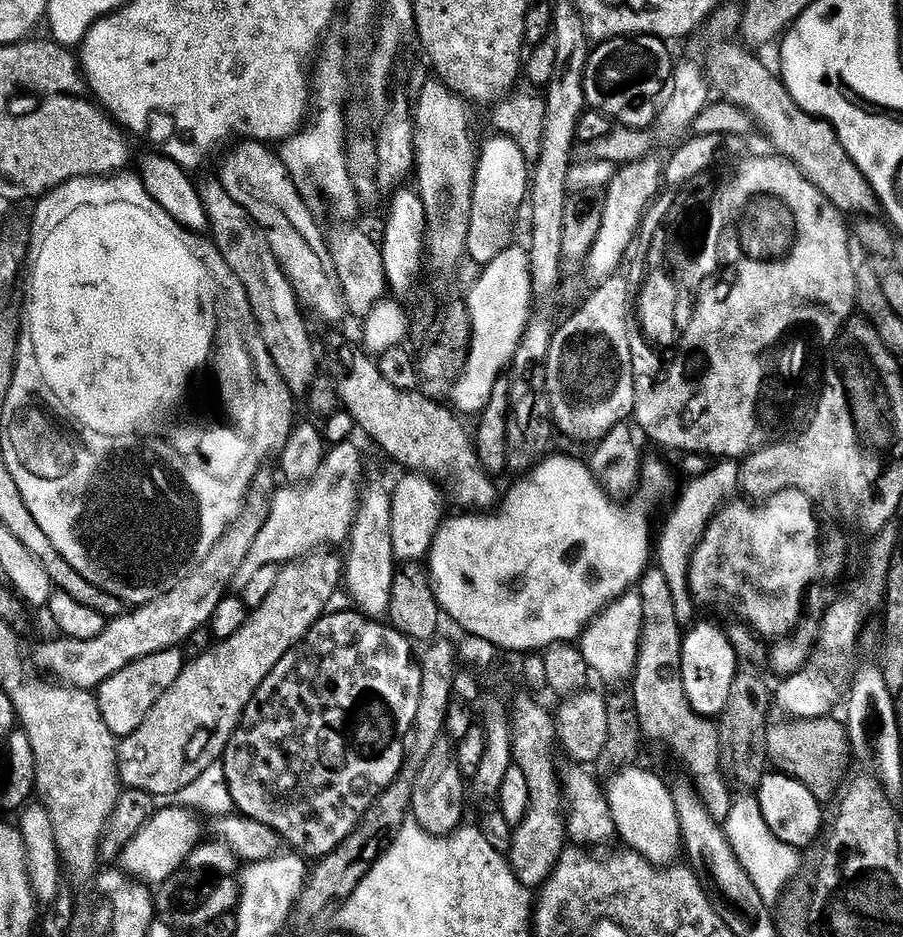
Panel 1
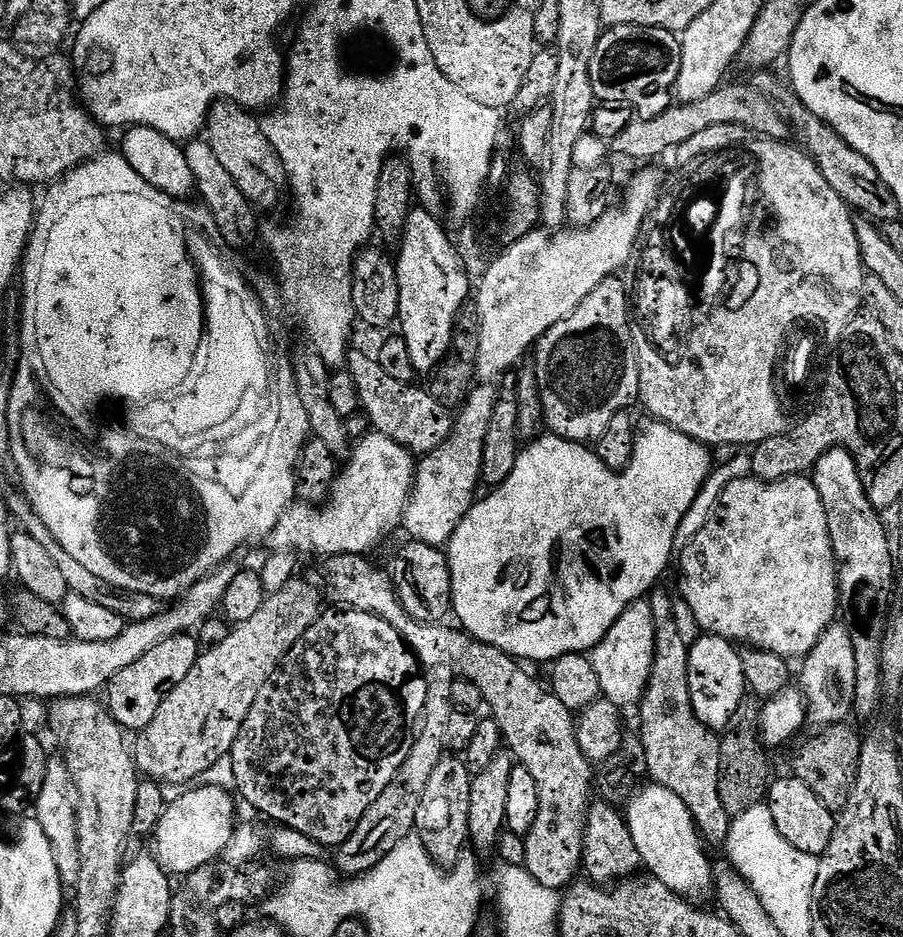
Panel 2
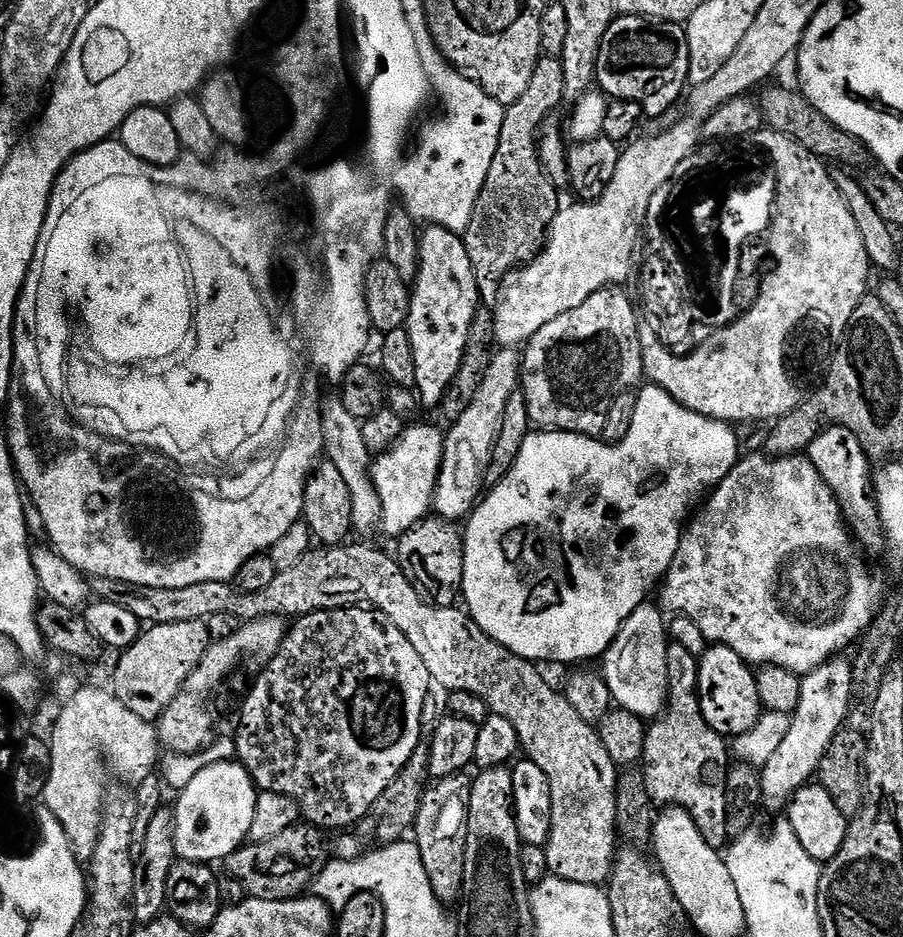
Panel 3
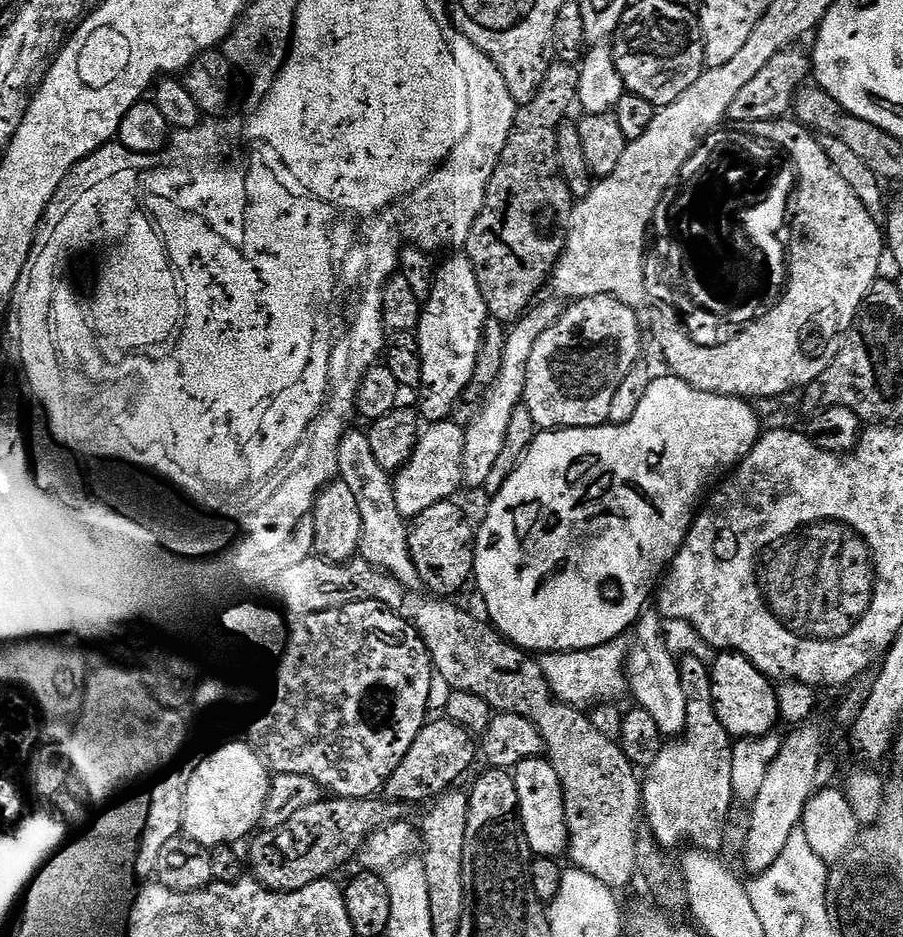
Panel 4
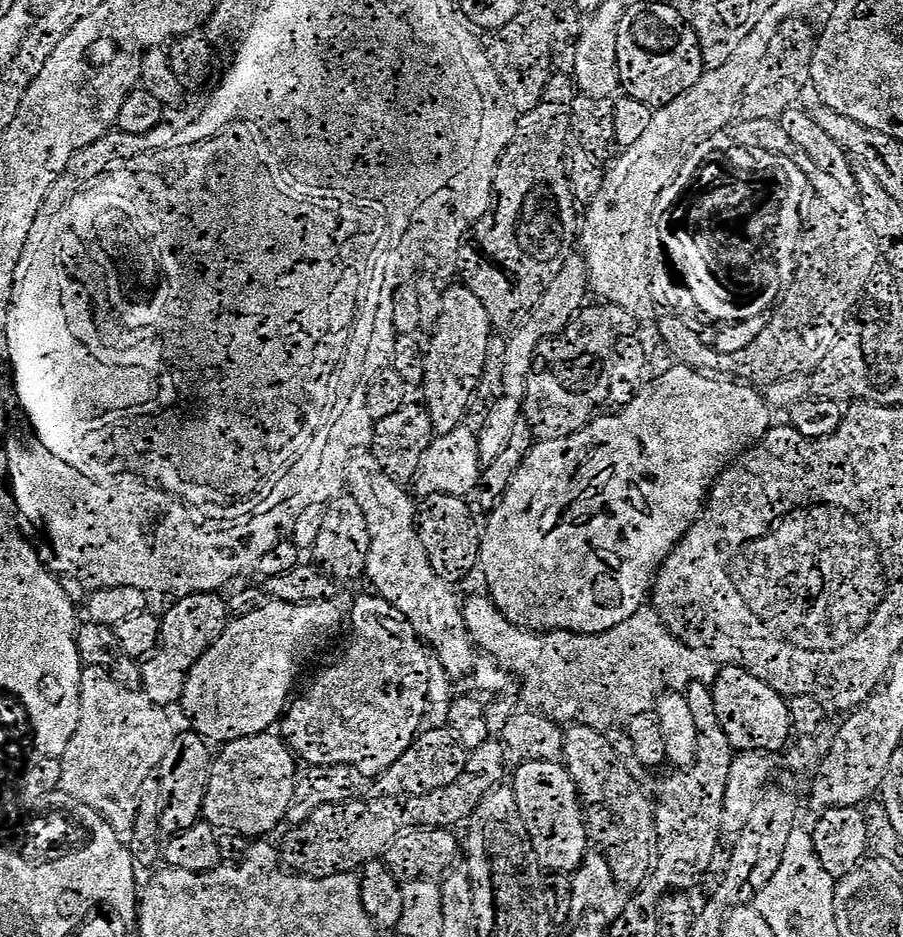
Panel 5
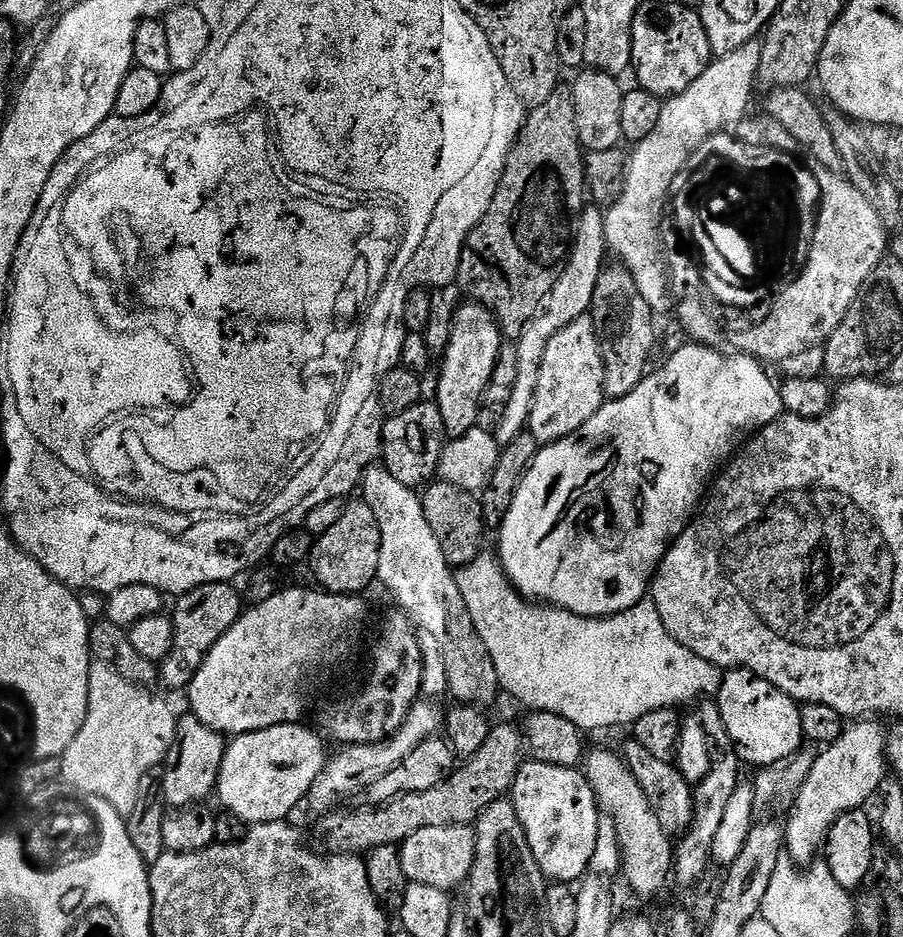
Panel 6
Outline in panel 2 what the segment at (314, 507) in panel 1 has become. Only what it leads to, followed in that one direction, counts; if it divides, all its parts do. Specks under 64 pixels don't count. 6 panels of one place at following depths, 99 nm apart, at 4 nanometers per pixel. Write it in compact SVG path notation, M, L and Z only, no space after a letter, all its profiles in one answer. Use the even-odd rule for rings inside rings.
M375 430L355 441L350 455L347 457L348 465L339 469L338 475L332 481L332 490L326 497L326 502L321 508L311 508L308 502L293 503L278 518L272 527L270 539L272 548L278 552L294 552L303 554L309 552L312 556L327 558L330 556L363 556L371 553L371 548L383 536L391 534L395 528L401 527L404 518L404 507L408 505L408 497L412 494L412 481L414 479L414 456L407 448L386 438L386 434Z

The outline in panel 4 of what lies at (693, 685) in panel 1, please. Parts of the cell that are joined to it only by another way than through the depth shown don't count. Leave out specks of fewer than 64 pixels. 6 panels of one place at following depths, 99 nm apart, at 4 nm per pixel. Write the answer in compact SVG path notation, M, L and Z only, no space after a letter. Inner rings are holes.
M720 654L716 665L711 665L712 700L716 703L714 716L735 738L755 738L769 735L780 720L780 707L776 701L776 688L773 681L753 666L744 656Z

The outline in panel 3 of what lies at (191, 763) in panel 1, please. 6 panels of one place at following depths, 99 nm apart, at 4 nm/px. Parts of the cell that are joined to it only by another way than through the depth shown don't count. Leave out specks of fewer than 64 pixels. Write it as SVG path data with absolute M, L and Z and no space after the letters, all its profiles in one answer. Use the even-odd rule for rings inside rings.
M259 616L257 620L250 620L239 625L233 636L228 636L225 640L218 639L212 642L205 652L205 656L198 662L196 669L185 680L180 692L161 714L158 721L159 743L163 745L169 753L196 753L203 748L207 748L214 740L212 727L216 724L216 695L220 692L220 687L231 678L235 672L252 672L259 674L268 663L278 654L285 636L288 634L289 625L283 616Z

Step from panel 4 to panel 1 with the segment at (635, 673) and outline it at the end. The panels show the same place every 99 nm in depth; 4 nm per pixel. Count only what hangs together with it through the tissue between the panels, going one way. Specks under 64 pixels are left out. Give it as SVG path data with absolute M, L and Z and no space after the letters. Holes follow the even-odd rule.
M629 590L617 600L612 601L604 611L599 612L592 623L584 629L578 647L591 671L604 680L631 681L636 671L640 653L640 635L642 634L642 598L639 591Z

